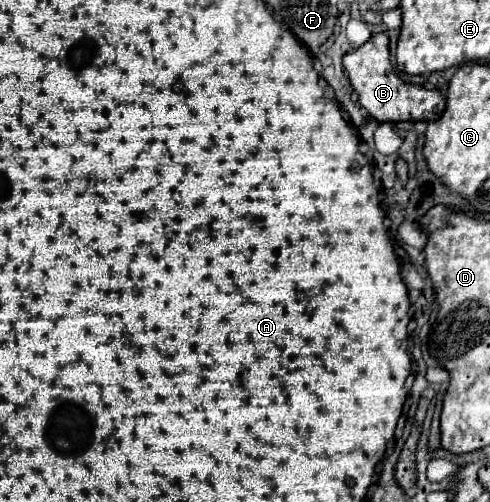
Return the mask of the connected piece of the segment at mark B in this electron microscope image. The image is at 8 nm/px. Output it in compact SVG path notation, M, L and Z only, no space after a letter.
M375 33L365 45L343 57L343 67L349 73L353 89L359 93L359 105L365 107L381 123L397 121L435 121L445 109L445 97L437 89L425 89L421 85L409 85L401 81L389 61L389 37L387 33Z

